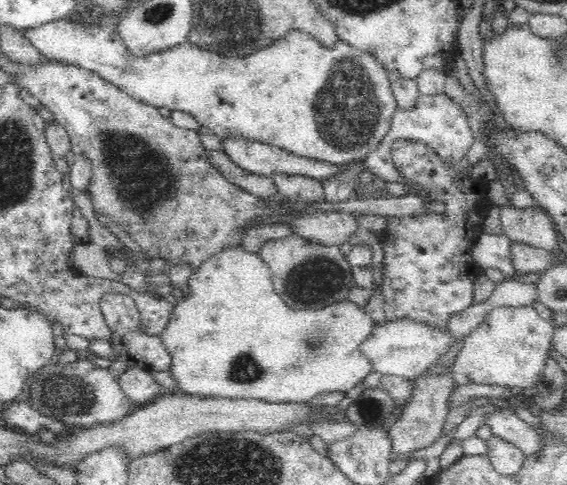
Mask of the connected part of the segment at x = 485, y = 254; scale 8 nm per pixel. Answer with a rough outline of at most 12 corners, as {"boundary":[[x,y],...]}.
{"boundary":[[482,234],[472,253],[481,270],[516,274],[511,240],[506,235]]}

